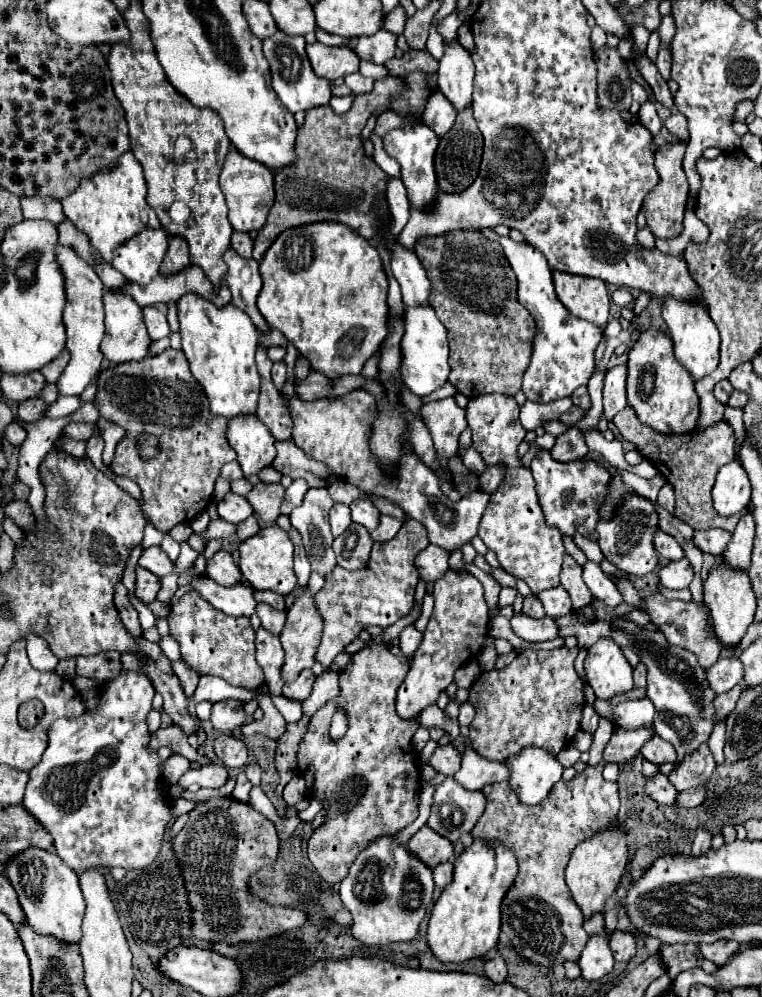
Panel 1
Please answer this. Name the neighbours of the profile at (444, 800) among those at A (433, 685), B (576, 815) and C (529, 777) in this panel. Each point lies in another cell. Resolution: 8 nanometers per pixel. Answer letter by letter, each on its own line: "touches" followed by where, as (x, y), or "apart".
A: apart
B: touches (483, 811)
C: apart

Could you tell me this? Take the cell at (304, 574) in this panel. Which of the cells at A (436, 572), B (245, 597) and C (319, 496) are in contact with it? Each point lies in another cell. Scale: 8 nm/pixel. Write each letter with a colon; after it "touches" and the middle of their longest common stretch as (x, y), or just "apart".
A: apart
B: apart
C: touches (304, 547)

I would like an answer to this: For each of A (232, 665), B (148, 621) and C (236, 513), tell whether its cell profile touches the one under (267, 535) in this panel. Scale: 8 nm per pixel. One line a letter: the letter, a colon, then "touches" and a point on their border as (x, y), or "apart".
A: apart
B: apart
C: apart

